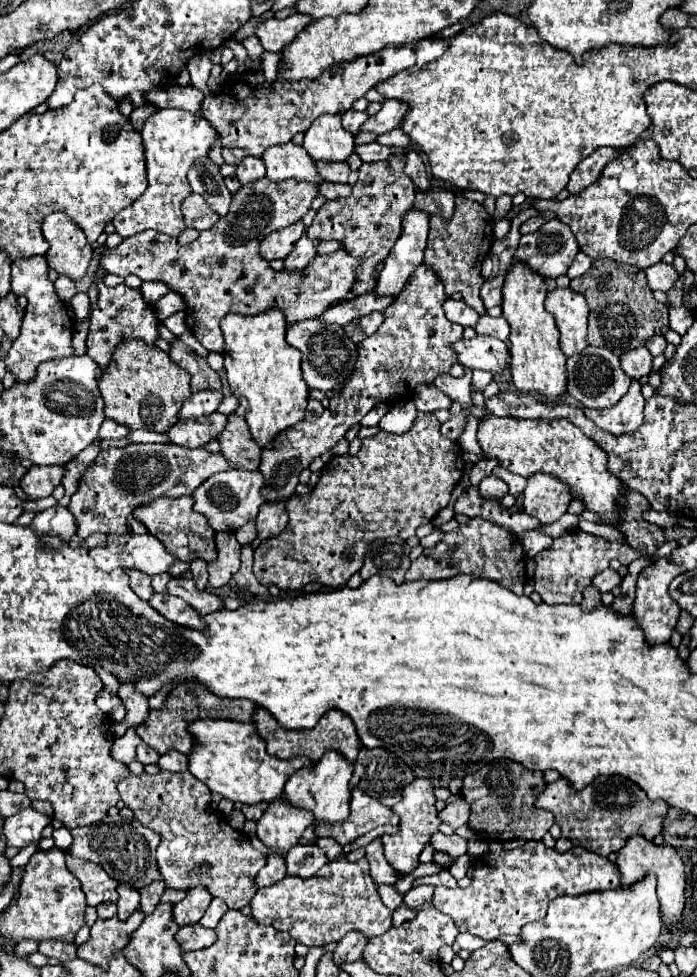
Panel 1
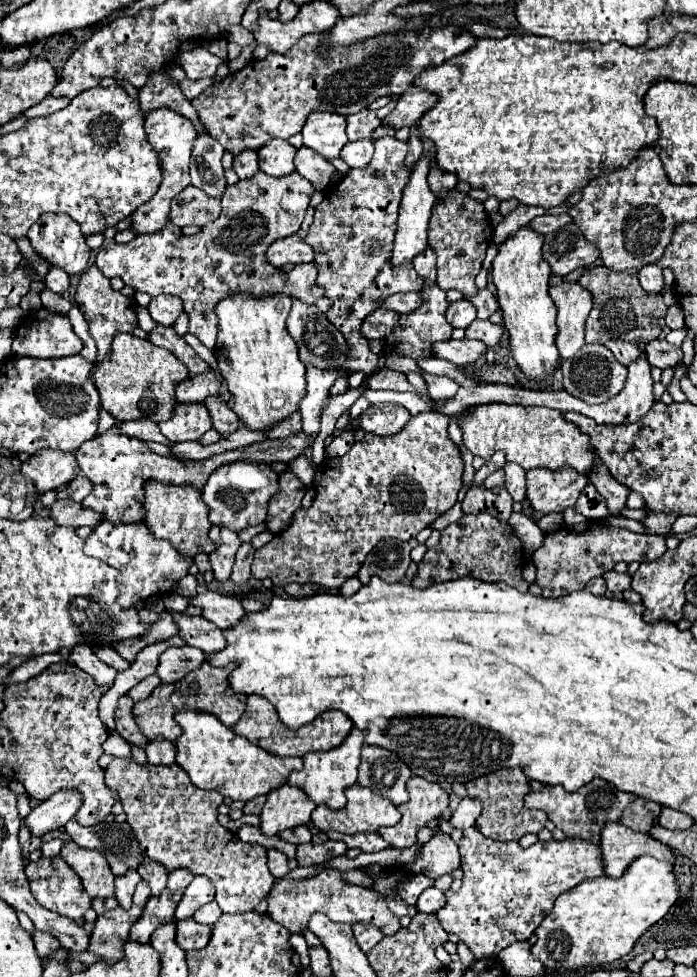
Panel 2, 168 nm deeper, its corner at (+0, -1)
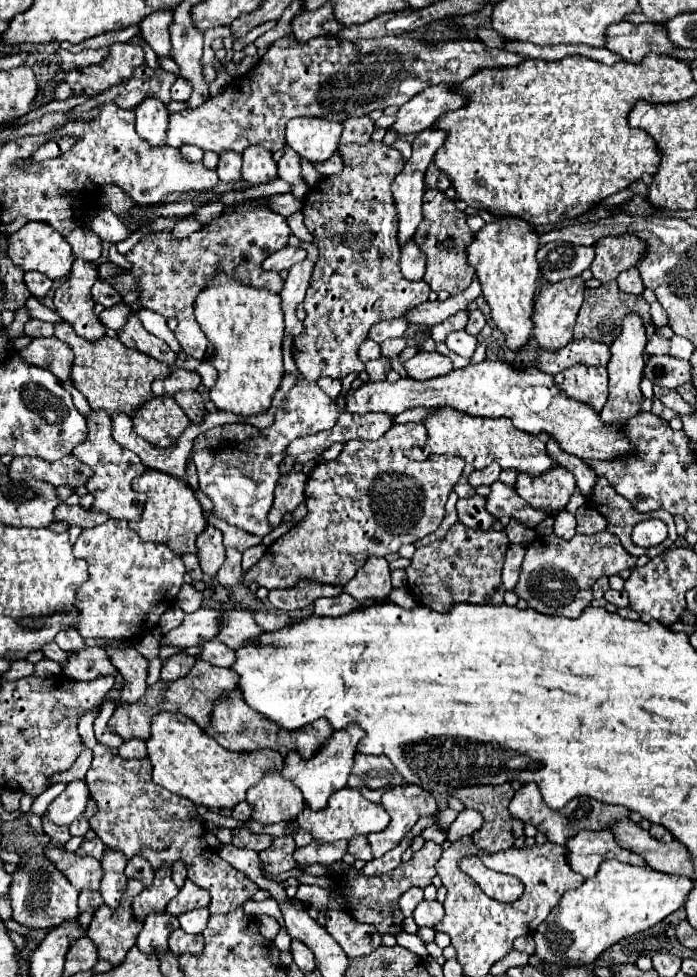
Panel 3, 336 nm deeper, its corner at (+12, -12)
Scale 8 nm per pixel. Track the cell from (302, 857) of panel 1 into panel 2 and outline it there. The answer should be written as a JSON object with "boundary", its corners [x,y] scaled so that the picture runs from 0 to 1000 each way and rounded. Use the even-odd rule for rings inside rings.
{"boundary":[[[471,860],[462,864],[430,864],[428,866],[428,884],[430,886],[451,886],[451,884],[462,884],[471,882],[488,874],[496,874],[499,866],[494,862],[482,862],[482,860]]]}

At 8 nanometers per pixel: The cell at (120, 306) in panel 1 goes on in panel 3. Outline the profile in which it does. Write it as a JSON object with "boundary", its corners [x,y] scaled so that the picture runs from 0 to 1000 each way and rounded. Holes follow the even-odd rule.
{"boundary":[[[109,265],[100,284],[77,300],[80,320],[103,333],[103,337],[126,347],[141,349],[152,343],[152,333],[135,320],[131,295],[139,288],[138,272],[118,265]]]}

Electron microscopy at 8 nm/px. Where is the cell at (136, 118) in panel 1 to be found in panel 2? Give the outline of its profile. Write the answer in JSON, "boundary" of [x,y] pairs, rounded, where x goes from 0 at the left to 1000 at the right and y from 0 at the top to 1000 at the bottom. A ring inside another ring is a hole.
{"boundary":[[[227,72],[227,76],[215,78],[215,84],[209,84],[209,88],[204,88],[198,92],[198,102],[201,102],[201,111],[207,117],[212,117],[215,113],[224,113],[224,111],[244,111],[244,113],[253,113],[255,117],[267,119],[287,137],[293,135],[278,108],[261,96],[258,86],[250,80],[244,80],[235,72]]]}

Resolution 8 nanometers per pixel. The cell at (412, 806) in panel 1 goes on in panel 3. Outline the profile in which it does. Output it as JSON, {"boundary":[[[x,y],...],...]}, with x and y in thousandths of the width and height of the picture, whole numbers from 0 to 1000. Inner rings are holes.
{"boundary":[[[577,801],[548,814],[548,826],[560,834],[560,844],[548,853],[534,853],[528,857],[534,865],[537,877],[548,877],[554,871],[565,869],[580,855],[591,851],[597,840],[611,834],[623,834],[628,830],[626,818],[600,808],[600,803]]]}

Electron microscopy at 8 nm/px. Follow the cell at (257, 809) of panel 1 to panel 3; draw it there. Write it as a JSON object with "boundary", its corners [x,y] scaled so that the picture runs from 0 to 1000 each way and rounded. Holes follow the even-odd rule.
{"boundary":[[[353,820],[341,822],[341,824],[333,828],[333,836],[336,836],[341,842],[356,840],[356,838],[359,838],[359,832],[362,832],[362,828],[359,828],[359,824],[356,824]]]}

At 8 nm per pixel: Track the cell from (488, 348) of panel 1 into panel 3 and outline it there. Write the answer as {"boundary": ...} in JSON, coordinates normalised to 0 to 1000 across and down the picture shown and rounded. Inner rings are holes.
{"boundary":[[[600,359],[588,369],[580,372],[580,378],[585,380],[585,386],[608,390],[608,388],[620,388],[628,384],[640,384],[651,376],[648,376],[646,365],[628,359]]]}

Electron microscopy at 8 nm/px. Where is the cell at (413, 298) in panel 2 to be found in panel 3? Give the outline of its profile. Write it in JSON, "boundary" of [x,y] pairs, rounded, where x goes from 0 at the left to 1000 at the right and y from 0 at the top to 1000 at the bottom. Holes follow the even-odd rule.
{"boundary":[[[680,284],[680,288],[674,290],[674,294],[651,304],[643,304],[640,308],[611,308],[605,312],[600,312],[597,316],[585,316],[580,320],[580,324],[585,327],[585,331],[597,331],[597,333],[626,333],[628,329],[637,329],[640,324],[651,322],[654,318],[663,318],[671,314],[671,310],[677,306],[683,306],[689,302],[689,288]]]}

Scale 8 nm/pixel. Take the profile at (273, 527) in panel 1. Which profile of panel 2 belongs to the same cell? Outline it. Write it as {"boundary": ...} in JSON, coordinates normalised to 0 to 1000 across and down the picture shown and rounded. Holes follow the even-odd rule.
{"boundary":[[[410,481],[402,485],[402,504],[390,508],[382,538],[390,547],[399,547],[416,538],[422,524],[430,520],[430,514],[439,506],[439,497],[430,493],[430,489]]]}

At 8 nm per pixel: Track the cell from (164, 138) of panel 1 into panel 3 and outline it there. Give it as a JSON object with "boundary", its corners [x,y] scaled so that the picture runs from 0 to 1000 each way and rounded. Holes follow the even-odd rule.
{"boundary":[[[227,101],[204,103],[195,116],[195,136],[218,150],[238,148],[238,134],[241,134],[241,112]]]}

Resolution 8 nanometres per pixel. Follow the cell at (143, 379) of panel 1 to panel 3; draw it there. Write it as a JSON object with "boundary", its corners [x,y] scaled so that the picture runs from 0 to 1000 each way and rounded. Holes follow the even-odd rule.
{"boundary":[[[86,329],[77,333],[77,343],[103,355],[109,367],[103,374],[100,388],[103,388],[106,396],[126,408],[132,421],[149,419],[155,423],[175,421],[181,425],[189,425],[204,417],[204,412],[209,412],[221,406],[218,392],[224,388],[238,388],[244,384],[241,374],[235,374],[212,363],[204,363],[201,359],[178,355],[169,347],[146,345],[146,349],[135,349],[135,351],[118,349],[118,345],[112,345],[106,341],[106,337],[100,337],[100,333],[95,333],[95,329]]]}

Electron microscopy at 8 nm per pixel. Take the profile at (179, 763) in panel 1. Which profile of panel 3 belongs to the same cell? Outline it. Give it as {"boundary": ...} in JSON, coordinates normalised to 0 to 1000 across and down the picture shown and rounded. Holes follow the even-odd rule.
{"boundary":[[[189,756],[181,758],[169,765],[169,771],[175,777],[209,777],[212,769],[209,769],[209,760],[201,756]]]}

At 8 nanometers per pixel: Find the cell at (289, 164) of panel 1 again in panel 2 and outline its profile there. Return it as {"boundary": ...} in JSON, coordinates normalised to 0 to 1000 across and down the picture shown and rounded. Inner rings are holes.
{"boundary":[[[390,143],[370,151],[370,166],[373,174],[385,180],[410,180],[419,178],[422,172],[425,151],[416,149],[410,143]]]}

